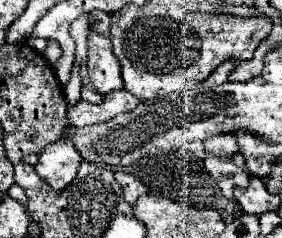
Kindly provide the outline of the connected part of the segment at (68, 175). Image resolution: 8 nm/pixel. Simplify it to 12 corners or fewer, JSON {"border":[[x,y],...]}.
{"border":[[72,140],[44,148],[36,172],[60,192],[76,178],[82,158]]}

